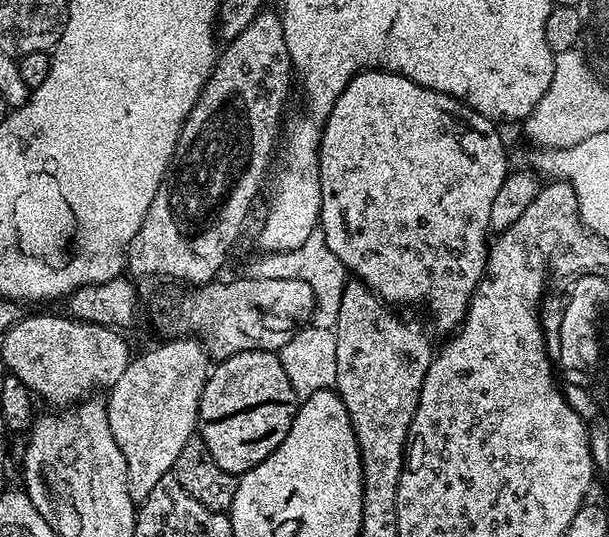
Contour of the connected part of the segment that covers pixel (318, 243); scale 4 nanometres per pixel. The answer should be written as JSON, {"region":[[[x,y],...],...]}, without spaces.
{"region":[[[319,230],[311,233],[296,249],[271,251],[260,257],[262,258],[248,270],[251,277],[300,280],[309,285],[315,298],[311,323],[320,328],[335,329],[339,305],[342,302],[342,292],[345,291],[345,284],[348,281],[348,273],[342,262],[338,260],[338,256],[331,252],[323,233]]]}

